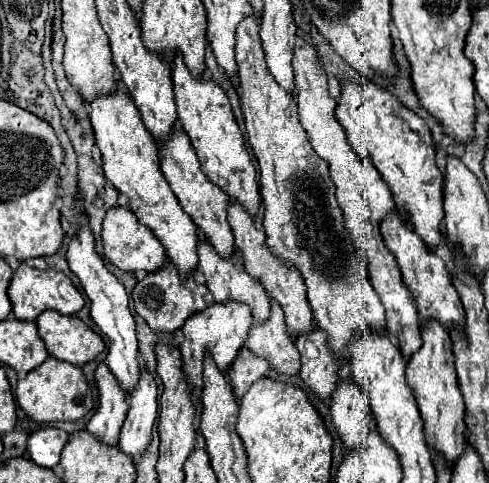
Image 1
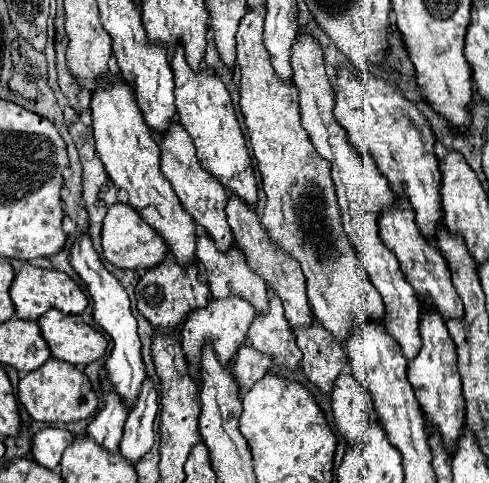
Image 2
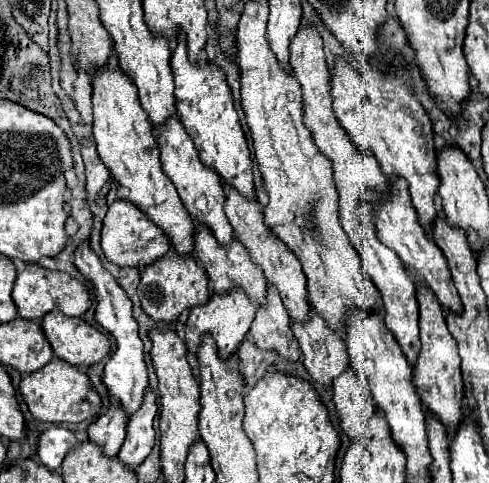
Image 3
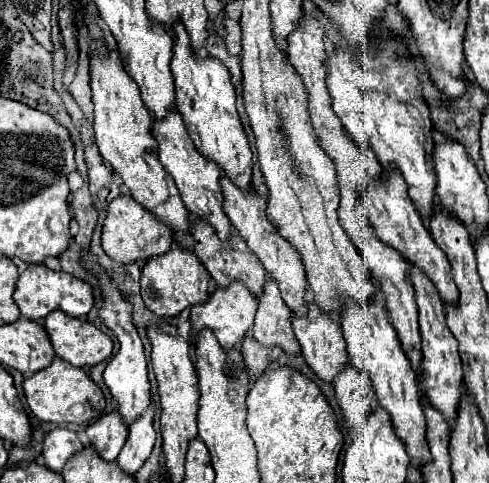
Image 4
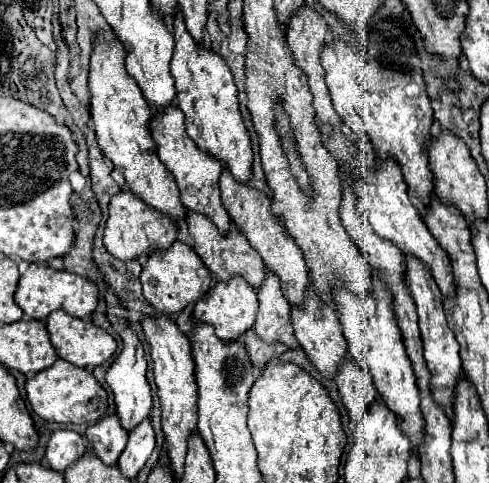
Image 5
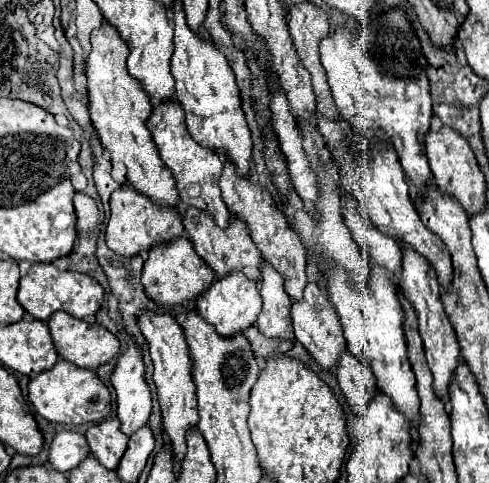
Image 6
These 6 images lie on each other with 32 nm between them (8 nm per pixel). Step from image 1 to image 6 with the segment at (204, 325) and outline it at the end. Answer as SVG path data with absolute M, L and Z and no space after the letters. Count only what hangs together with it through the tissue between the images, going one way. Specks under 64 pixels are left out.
M230 272L228 276L218 278L202 296L198 296L196 310L222 336L232 336L234 332L246 330L248 326L252 326L256 322L256 316L260 314L260 288L258 288L258 282L248 280L248 276L244 276L242 272Z

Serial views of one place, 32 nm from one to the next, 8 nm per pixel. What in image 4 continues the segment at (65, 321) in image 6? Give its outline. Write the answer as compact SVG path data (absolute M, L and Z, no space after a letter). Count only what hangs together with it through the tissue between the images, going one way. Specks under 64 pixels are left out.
M60 310L50 312L46 316L44 328L46 328L48 336L50 336L50 342L52 342L54 350L56 350L56 356L70 362L72 366L80 366L84 370L90 370L92 366L96 366L96 364L104 362L106 358L110 358L112 352L114 352L114 342L112 342L110 336L106 336L100 328L96 328L88 320L72 318L66 312L60 312Z

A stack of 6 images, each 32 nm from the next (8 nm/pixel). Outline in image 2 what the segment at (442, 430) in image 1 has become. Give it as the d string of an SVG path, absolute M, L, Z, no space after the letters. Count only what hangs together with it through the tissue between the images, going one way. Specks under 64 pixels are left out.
M422 312L420 318L420 336L422 336L422 348L418 356L408 364L408 380L414 386L416 398L422 406L422 412L426 416L426 424L436 424L444 446L448 452L456 448L456 440L464 428L464 398L462 398L462 380L458 374L458 360L456 360L456 344L450 338L446 324L436 316L436 312Z

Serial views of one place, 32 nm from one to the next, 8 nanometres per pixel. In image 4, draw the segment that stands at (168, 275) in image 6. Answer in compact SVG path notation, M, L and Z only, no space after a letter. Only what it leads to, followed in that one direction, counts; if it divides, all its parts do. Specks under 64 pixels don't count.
M172 244L172 248L164 256L154 256L148 260L142 268L140 278L140 294L144 304L156 314L156 316L176 316L184 308L194 306L198 302L204 302L208 298L208 286L210 276L208 270L200 264L196 254L188 248L182 248L180 244Z

